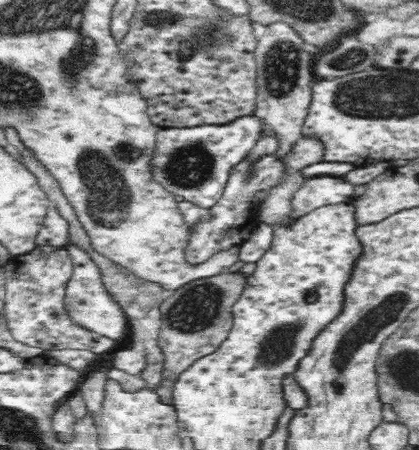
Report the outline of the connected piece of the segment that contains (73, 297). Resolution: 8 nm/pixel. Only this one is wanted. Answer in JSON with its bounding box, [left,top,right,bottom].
[63,242,129,343]

